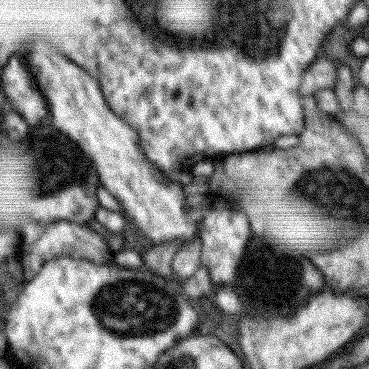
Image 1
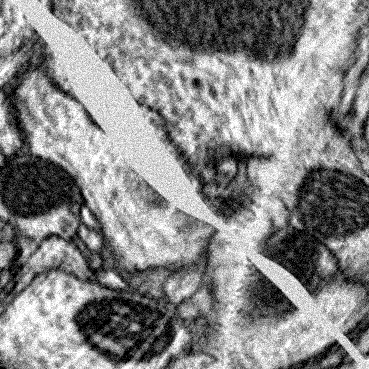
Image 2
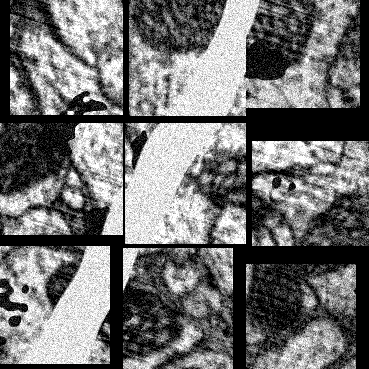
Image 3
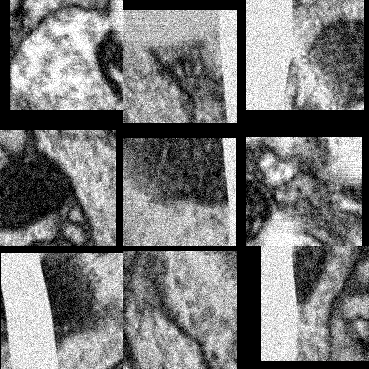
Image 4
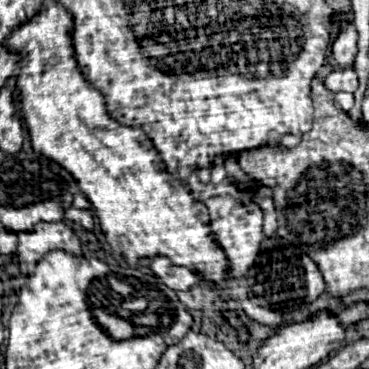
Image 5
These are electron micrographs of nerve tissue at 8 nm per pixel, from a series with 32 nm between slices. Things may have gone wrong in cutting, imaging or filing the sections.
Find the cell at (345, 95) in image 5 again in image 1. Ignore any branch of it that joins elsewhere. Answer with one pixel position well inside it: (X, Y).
(326, 100)

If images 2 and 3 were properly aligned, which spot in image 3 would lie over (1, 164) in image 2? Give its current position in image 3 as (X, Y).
(1, 130)

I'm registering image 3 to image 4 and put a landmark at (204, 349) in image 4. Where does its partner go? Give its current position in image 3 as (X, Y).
(102, 77)

